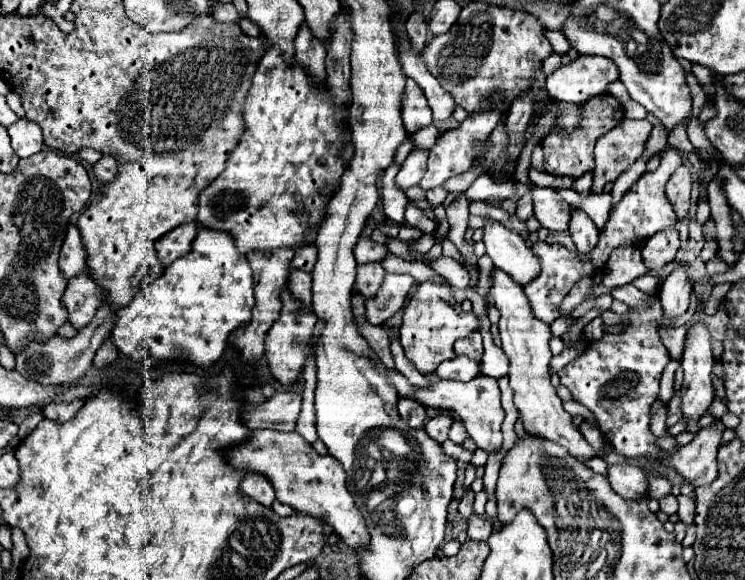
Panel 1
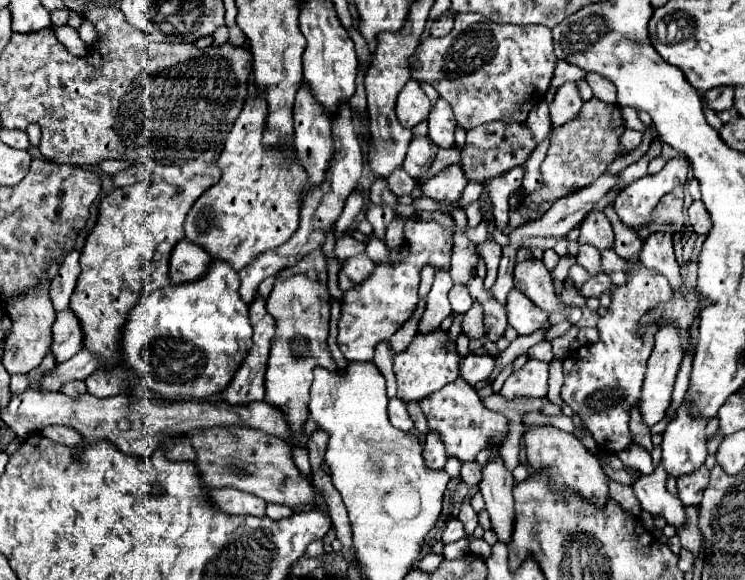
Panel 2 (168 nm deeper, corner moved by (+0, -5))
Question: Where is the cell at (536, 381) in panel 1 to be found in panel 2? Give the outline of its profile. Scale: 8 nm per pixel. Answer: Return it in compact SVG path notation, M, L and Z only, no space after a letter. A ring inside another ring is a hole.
M551 425L529 427L523 433L523 441L525 441L529 465L533 469L545 469L551 475L553 489L571 487L579 491L583 497L587 497L589 501L593 501L597 507L603 507L607 503L609 491L607 491L607 477L603 473L603 467L597 461L597 457L573 433L561 431Z

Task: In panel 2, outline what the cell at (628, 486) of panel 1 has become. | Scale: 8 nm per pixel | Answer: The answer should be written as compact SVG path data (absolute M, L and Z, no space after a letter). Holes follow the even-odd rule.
M661 462L651 475L641 475L631 487L643 511L651 515L663 515L667 523L681 527L685 523L685 511L679 497L671 495L665 487L667 473L663 473Z

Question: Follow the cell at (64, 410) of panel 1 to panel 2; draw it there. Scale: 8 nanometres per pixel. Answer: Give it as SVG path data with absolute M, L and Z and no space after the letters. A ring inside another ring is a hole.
M49 425L47 429L41 431L45 437L57 441L57 443L63 443L63 445L71 445L71 447L77 447L83 443L83 437L79 437L79 433L75 433L73 429L67 429L67 425Z

